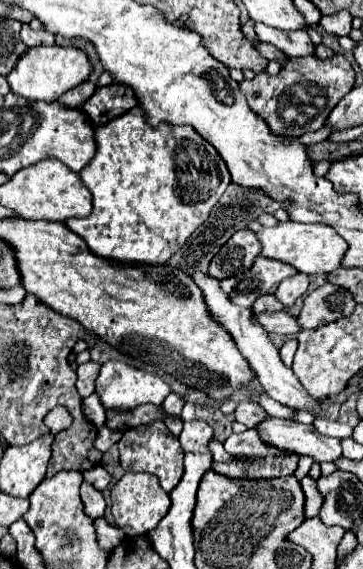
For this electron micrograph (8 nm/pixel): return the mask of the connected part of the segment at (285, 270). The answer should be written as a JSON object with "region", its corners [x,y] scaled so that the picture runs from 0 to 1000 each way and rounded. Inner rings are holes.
{"region":[[[713,450],[702,464],[658,485],[636,485],[609,492],[609,510],[642,527],[642,534],[691,541],[697,531],[725,517],[752,517],[774,492],[813,485],[818,475],[785,460],[741,457]]]}

